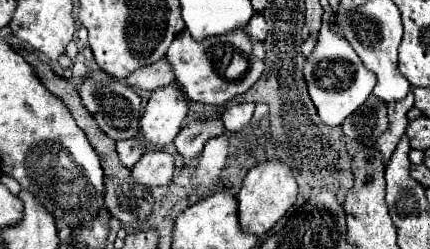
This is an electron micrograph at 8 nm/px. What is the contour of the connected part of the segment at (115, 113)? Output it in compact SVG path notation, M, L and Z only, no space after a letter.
M97 69L93 73L87 73L83 83L77 87L77 91L79 91L79 97L81 97L83 105L95 117L97 125L101 127L101 131L107 137L111 137L113 141L137 137L137 133L139 133L139 111L141 111L139 103L141 103L141 99L127 83L123 83L123 81L107 75L105 71Z

